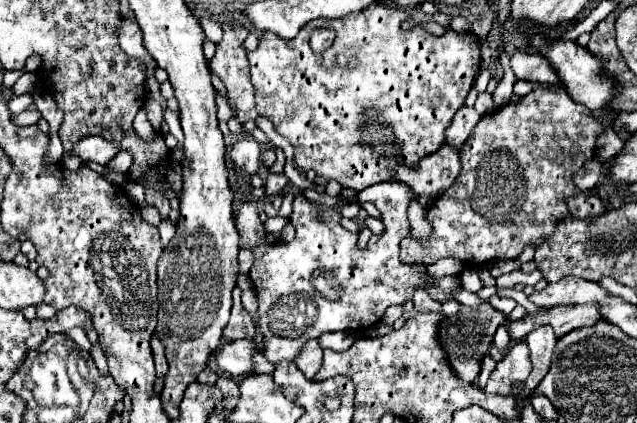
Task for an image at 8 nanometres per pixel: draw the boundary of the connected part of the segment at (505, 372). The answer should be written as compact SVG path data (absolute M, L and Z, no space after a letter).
M516 341L498 361L494 369L494 383L486 387L486 393L506 393L506 387L502 387L502 383L514 383L514 381L524 383L530 371L532 371L532 365L530 365L528 345L526 341Z

